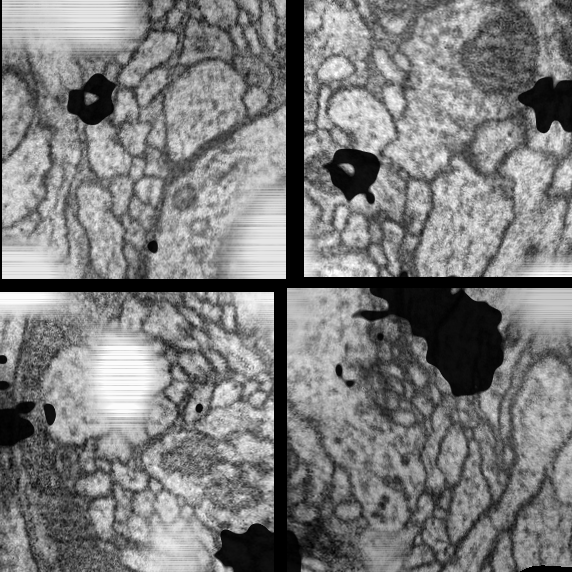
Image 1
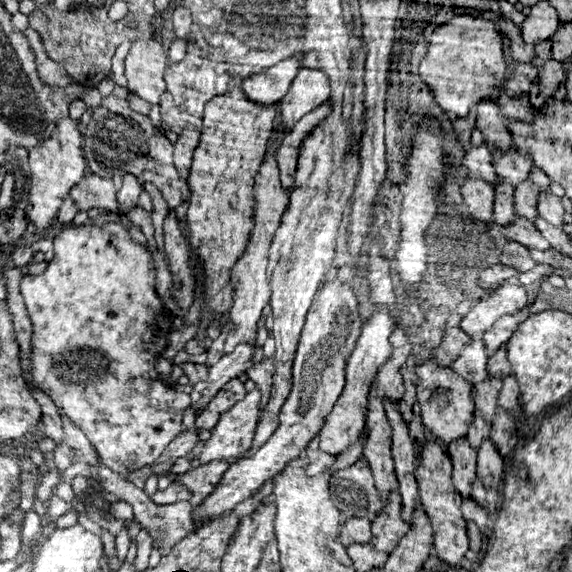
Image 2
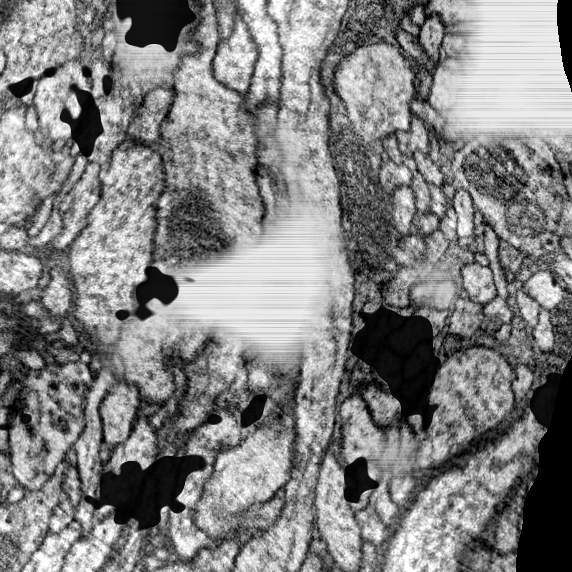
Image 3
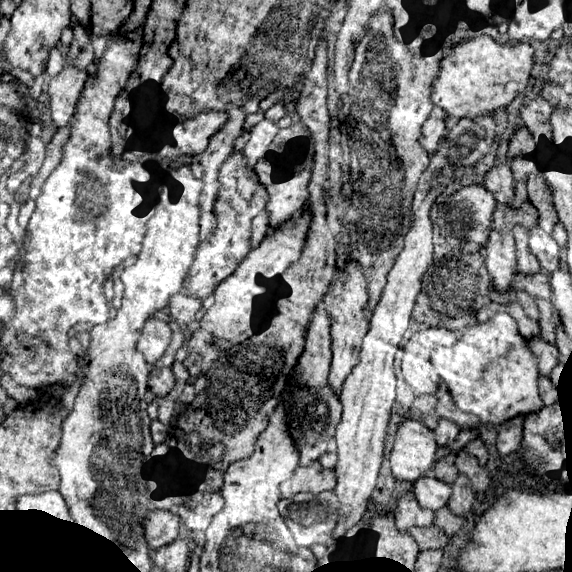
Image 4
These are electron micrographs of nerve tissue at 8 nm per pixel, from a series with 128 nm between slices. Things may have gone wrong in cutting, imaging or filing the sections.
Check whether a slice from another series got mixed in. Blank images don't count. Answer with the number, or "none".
none

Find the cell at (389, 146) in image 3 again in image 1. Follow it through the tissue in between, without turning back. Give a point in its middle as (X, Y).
(87, 459)

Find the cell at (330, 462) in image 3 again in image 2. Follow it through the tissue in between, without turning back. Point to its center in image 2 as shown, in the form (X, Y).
(441, 503)

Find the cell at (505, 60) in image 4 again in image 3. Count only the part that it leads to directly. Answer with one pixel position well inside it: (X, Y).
(377, 86)

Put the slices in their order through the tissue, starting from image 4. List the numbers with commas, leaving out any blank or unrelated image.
4, 2, 1, 3

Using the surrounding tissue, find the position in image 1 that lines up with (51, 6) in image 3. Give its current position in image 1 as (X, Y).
(325, 44)

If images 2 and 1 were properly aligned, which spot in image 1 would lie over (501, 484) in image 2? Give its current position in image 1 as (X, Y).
(165, 208)

